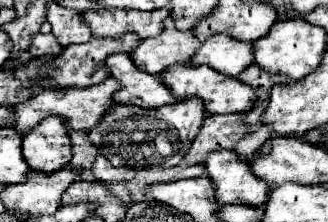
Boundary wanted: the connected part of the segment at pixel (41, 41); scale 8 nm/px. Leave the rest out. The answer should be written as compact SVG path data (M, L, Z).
M37 33L37 35L33 37L31 47L29 47L29 53L31 53L33 57L43 57L43 55L53 55L53 57L57 57L57 53L61 53L61 51L63 51L63 45L57 43L57 39L55 39L53 33L49 33L49 35Z

